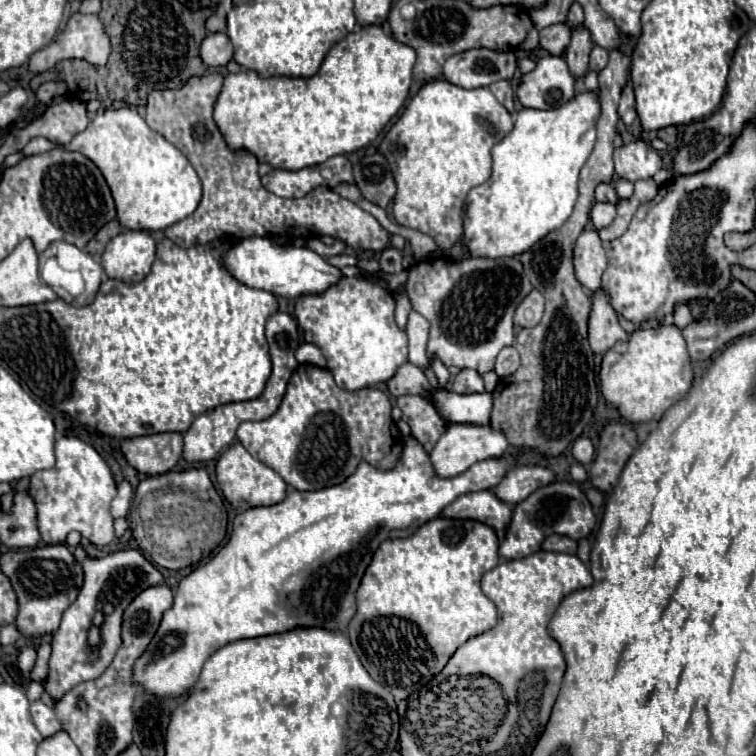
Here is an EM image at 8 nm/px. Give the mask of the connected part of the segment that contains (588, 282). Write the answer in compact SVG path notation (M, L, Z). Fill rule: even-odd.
M595 229L583 231L575 243L573 265L577 281L595 295L601 289L601 275L607 267L607 257L601 247L601 239Z

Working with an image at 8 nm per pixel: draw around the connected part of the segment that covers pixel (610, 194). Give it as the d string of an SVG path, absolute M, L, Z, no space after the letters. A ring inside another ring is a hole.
M599 183L597 189L595 189L595 201L611 201L611 203L617 203L617 193L613 189L611 183Z

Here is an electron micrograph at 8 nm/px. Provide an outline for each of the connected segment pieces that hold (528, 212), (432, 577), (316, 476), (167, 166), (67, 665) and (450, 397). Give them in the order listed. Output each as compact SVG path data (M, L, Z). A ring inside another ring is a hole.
M583 91L557 109L521 109L515 127L493 149L493 173L487 183L469 191L463 213L463 237L471 257L517 257L537 239L555 231L577 201L579 171L595 145L599 101Z
M443 517L421 525L411 537L387 539L379 545L361 579L357 613L347 627L347 635L363 667L395 697L395 701L401 701L427 685L465 641L489 631L497 623L497 609L481 591L483 573L499 563L497 549L499 541L491 527L479 521Z
M309 363L299 365L293 371L277 413L265 421L241 423L237 429L237 439L255 459L277 471L285 479L285 483L289 483L297 491L319 491L339 485L355 473L361 461L367 461L381 471L393 469L403 451L403 437L391 417L391 403L385 391L377 387L359 389L353 393L343 391L335 385L333 375L327 369Z
M137 107L99 109L89 127L67 145L35 137L23 147L23 155L37 155L55 147L77 151L101 169L117 207L117 219L125 229L163 231L189 217L201 201L201 181L187 157L159 133L151 131Z
M77 545L73 553L83 565L85 581L75 603L63 613L61 627L51 641L49 673L43 689L53 701L59 701L75 685L97 679L109 667L113 655L121 647L121 615L125 607L139 591L163 581L161 573L139 551L117 551L103 559L91 559L85 555L85 549Z
M439 389L435 393L433 405L447 423L469 423L469 425L489 425L493 407L489 393L459 395L447 389Z

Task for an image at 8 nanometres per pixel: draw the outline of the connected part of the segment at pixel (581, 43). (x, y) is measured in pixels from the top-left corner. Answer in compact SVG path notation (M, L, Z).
M577 27L573 29L573 37L571 43L565 51L565 61L569 65L571 75L579 81L587 75L589 71L589 53L593 49L593 41L589 37L589 31L585 27Z

